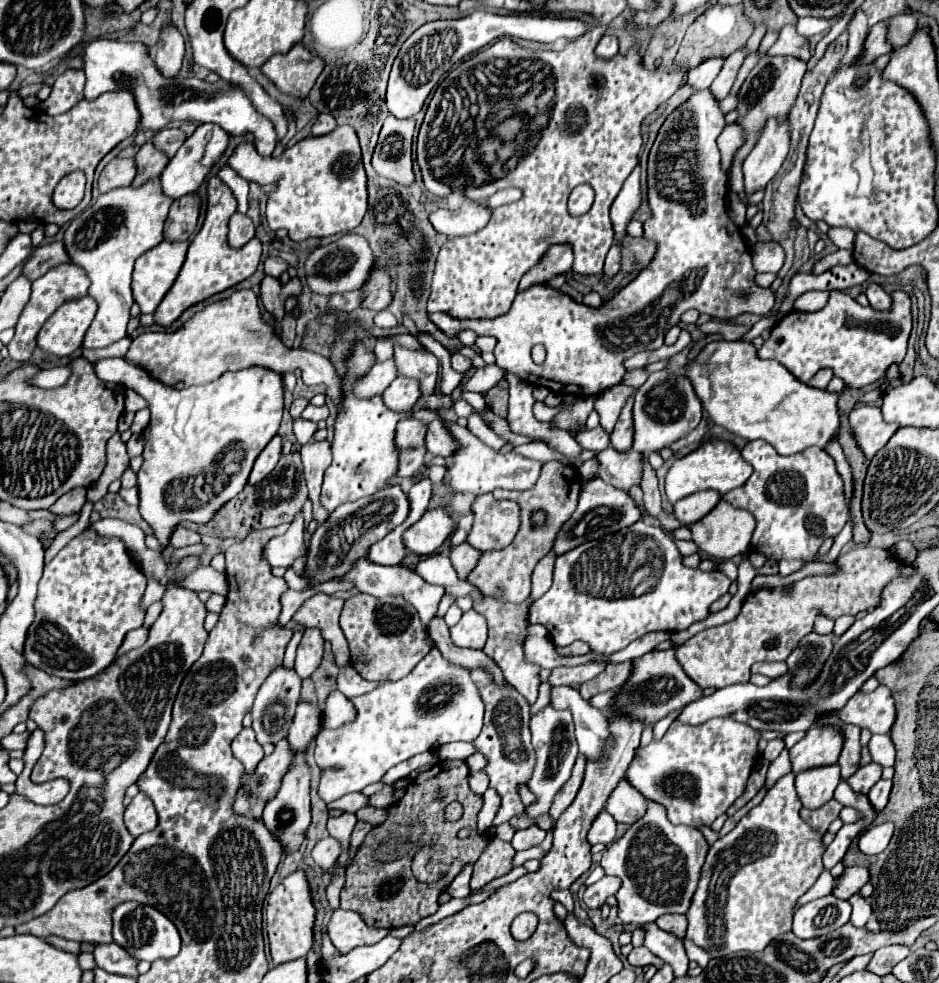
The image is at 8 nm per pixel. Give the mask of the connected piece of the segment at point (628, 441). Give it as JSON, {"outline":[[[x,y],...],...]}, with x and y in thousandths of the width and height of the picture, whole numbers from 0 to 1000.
{"outline":[[[669,404],[660,424],[658,424],[658,430],[650,443],[650,451],[656,459],[669,459],[673,455],[673,449],[675,449],[675,430],[673,430],[673,410],[675,410],[675,404]]]}

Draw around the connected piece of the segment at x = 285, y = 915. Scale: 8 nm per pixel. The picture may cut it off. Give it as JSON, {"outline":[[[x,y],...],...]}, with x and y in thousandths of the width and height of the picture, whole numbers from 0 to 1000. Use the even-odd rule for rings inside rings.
{"outline":[[[317,884],[298,896],[298,900],[285,910],[285,919],[283,919],[283,945],[288,955],[288,972],[294,982],[302,978],[319,976],[332,965],[334,937],[337,937],[337,923],[332,919],[330,898],[326,888]]]}

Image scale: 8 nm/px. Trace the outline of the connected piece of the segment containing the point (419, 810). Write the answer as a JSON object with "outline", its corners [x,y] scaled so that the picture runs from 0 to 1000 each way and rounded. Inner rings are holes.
{"outline":[[[469,774],[458,784],[445,788],[441,795],[437,795],[432,809],[415,821],[413,835],[398,841],[396,847],[392,847],[388,860],[383,862],[383,868],[379,868],[379,876],[368,884],[368,900],[362,910],[362,923],[371,927],[379,927],[392,941],[405,941],[411,945],[428,943],[435,939],[445,939],[447,935],[462,931],[466,927],[466,910],[483,896],[483,892],[492,886],[494,880],[507,878],[511,868],[520,862],[522,851],[509,847],[509,866],[507,866],[507,845],[505,835],[492,835],[492,831],[483,837],[475,835],[473,821],[481,815],[492,817],[494,829],[509,829],[515,813],[513,809],[505,807],[498,801],[498,778],[494,774]],[[471,805],[473,815],[462,815],[462,807]],[[498,839],[503,843],[503,849],[496,856],[490,856],[486,847]],[[464,849],[483,849],[486,860],[486,872],[479,882],[479,886],[464,898],[447,898],[441,894],[437,886],[439,872],[445,864],[452,860],[464,856]]]}

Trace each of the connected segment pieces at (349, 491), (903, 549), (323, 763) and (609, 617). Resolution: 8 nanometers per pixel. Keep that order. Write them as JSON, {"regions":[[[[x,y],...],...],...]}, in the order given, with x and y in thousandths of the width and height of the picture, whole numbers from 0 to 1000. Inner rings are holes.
{"regions":[[[[383,345],[377,349],[368,363],[368,379],[364,381],[364,418],[358,422],[356,430],[356,449],[354,449],[354,471],[347,477],[345,493],[343,493],[343,514],[349,522],[354,522],[360,514],[368,510],[379,510],[383,506],[394,506],[400,499],[413,495],[413,487],[422,483],[424,463],[420,443],[422,432],[430,424],[439,424],[447,416],[464,416],[469,418],[469,404],[456,402],[447,404],[443,412],[435,420],[420,420],[407,408],[407,402],[398,402],[394,406],[383,406],[377,402],[377,390],[392,381],[396,371],[400,369],[400,361],[392,355]]],[[[965,548],[956,550],[950,558],[914,556],[890,569],[890,583],[860,585],[843,597],[801,601],[780,632],[756,638],[722,658],[722,672],[731,687],[748,701],[797,695],[799,679],[805,672],[837,672],[843,660],[867,642],[871,626],[892,630],[897,626],[914,626],[916,622],[931,620],[937,611],[937,599],[941,599],[941,595],[954,585],[954,567],[971,567],[971,563],[976,563],[976,558]],[[882,593],[886,593],[886,597]]],[[[460,660],[439,683],[435,689],[422,695],[409,695],[396,701],[390,707],[381,707],[373,711],[381,717],[381,729],[375,736],[368,736],[360,742],[343,742],[337,750],[334,772],[341,784],[341,801],[339,809],[345,817],[351,817],[368,807],[386,805],[388,801],[403,797],[405,790],[426,774],[432,774],[445,766],[460,764],[479,754],[505,754],[513,742],[513,729],[517,718],[509,705],[509,699],[501,691],[501,683],[496,679],[488,679],[475,672],[466,660]]],[[[679,530],[669,538],[660,538],[635,550],[624,550],[596,565],[590,577],[590,593],[586,601],[567,613],[564,632],[579,636],[592,658],[603,658],[618,650],[624,652],[630,662],[654,664],[688,644],[720,644],[741,632],[752,630],[756,626],[754,617],[775,603],[777,593],[780,591],[765,579],[750,583],[745,579],[728,577],[718,548],[705,536],[694,536],[686,530]]]]}

